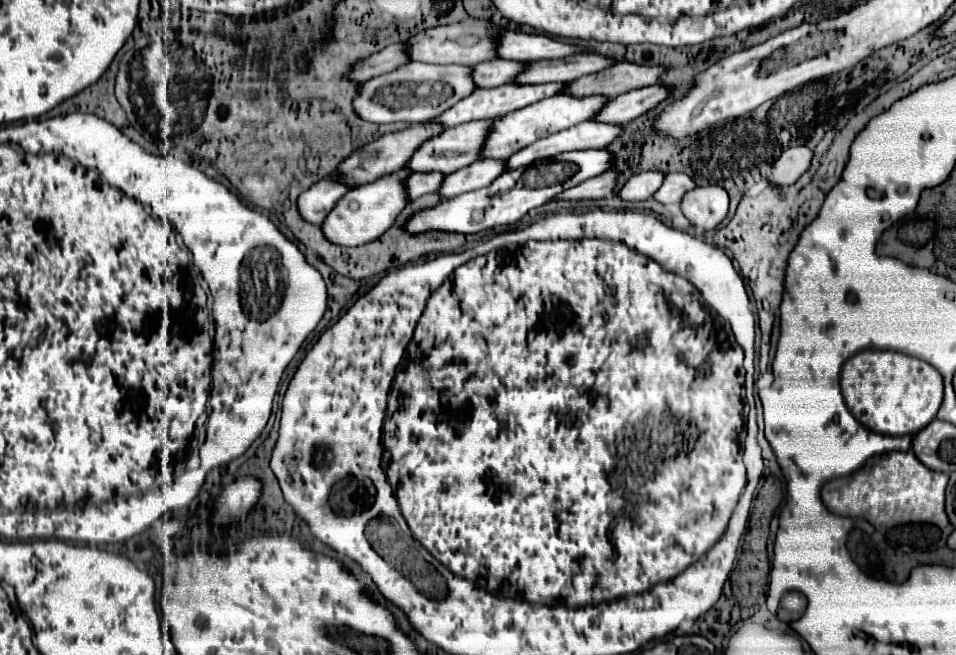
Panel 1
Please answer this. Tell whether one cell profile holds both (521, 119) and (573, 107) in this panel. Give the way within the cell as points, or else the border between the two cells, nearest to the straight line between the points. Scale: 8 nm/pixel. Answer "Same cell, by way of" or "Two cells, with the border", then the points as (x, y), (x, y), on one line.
Same cell, by way of (547, 111)

